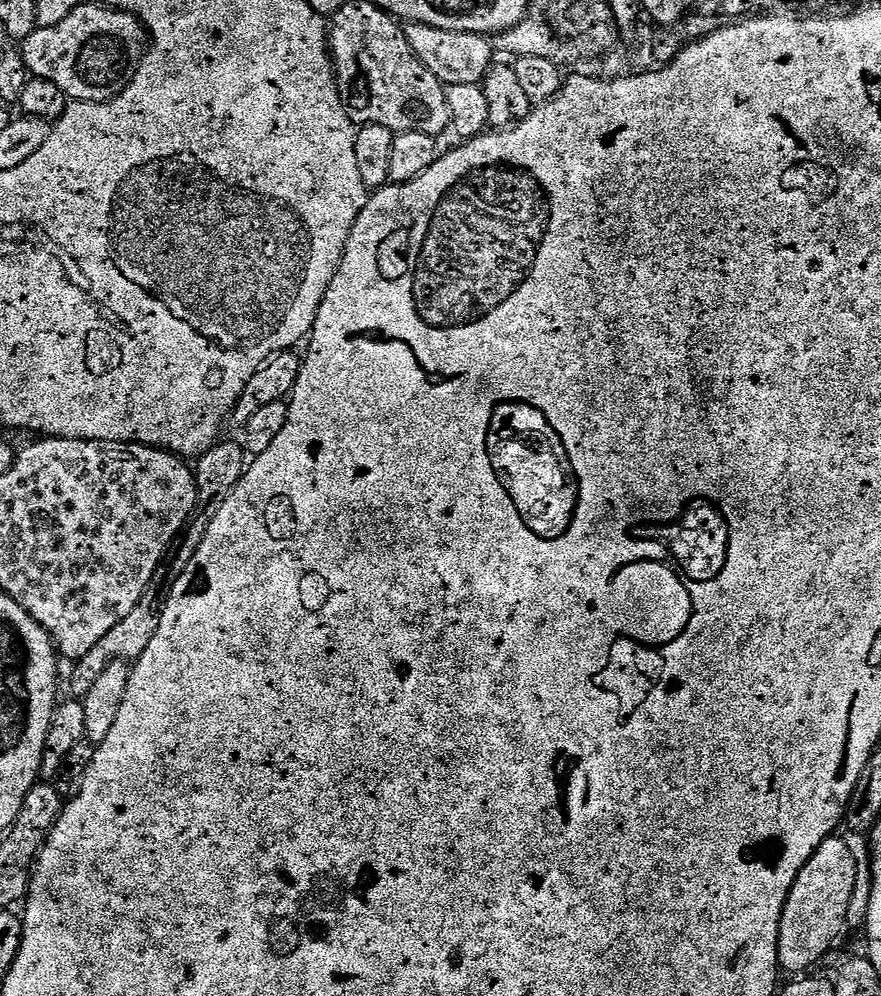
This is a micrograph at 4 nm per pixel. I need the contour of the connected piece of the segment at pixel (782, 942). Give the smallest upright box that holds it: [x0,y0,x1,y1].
[778,834,856,974]

